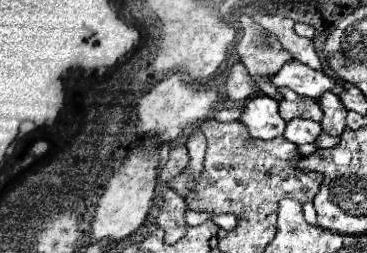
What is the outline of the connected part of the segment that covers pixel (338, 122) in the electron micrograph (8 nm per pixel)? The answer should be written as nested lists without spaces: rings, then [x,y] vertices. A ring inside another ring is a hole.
[[[325,91],[319,99],[317,99],[321,111],[323,111],[323,119],[319,121],[319,125],[323,127],[323,133],[327,135],[341,135],[341,131],[345,129],[345,117],[347,117],[347,109],[343,109],[343,105],[339,103],[339,97],[333,95],[331,91]]]

